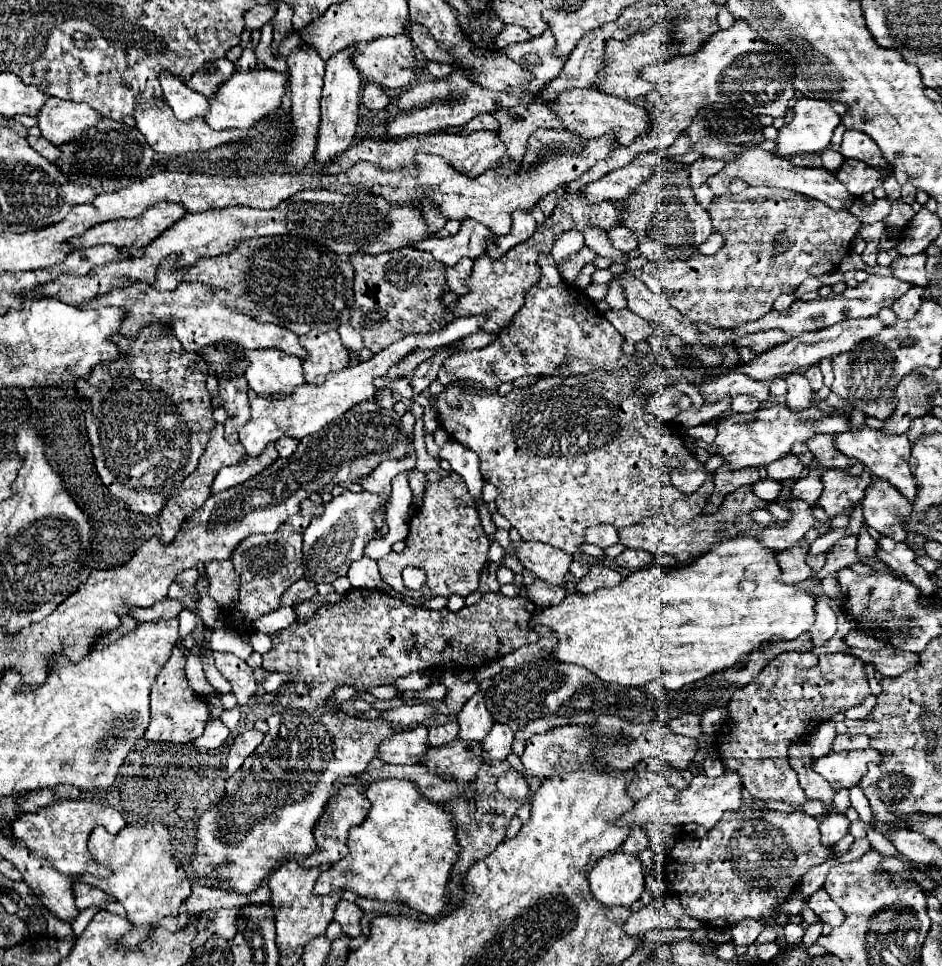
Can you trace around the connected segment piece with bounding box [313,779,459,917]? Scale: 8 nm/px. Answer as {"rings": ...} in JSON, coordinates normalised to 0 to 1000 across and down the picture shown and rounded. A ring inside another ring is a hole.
{"rings":[[[428,806],[392,811],[387,815],[387,825],[394,829],[394,837],[383,854],[370,858],[368,887],[364,887],[360,893],[354,893],[347,902],[339,906],[332,924],[347,927],[356,920],[370,920],[381,929],[430,935],[445,945],[462,949],[472,939],[470,924],[475,920],[475,908],[479,906],[479,895],[487,887],[481,844],[477,844],[468,833],[449,827],[443,815],[436,813],[436,808],[428,808]]]}

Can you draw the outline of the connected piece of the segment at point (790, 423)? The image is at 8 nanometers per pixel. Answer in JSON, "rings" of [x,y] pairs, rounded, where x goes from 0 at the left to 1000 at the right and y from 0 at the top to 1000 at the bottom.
{"rings":[[[821,419],[814,423],[810,421],[801,428],[772,428],[770,432],[761,434],[761,452],[753,461],[753,471],[763,471],[768,479],[772,479],[776,486],[806,483],[806,481],[816,481],[827,473],[835,471],[844,457],[857,458],[857,454],[869,448],[889,450],[899,444],[901,444],[901,432],[897,430],[873,432],[873,425],[865,420],[848,427],[838,425],[833,419]]]}

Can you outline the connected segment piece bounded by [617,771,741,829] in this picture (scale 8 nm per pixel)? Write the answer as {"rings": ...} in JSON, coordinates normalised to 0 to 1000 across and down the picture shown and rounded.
{"rings":[[[770,798],[765,804],[751,804],[751,802],[738,802],[731,808],[731,815],[721,819],[714,829],[706,829],[697,819],[689,821],[687,825],[678,827],[676,833],[666,840],[655,852],[657,854],[729,854],[729,852],[742,852],[748,858],[757,858],[763,848],[768,846],[768,840],[782,840],[787,835],[787,806],[782,800]]]}

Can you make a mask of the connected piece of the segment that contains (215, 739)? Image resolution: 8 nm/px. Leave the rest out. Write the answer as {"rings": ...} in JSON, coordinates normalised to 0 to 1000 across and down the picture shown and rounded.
{"rings":[[[222,744],[215,761],[209,763],[205,769],[211,775],[230,775],[232,771],[239,769],[241,763],[243,763],[243,755],[237,751],[237,746],[235,744]]]}

